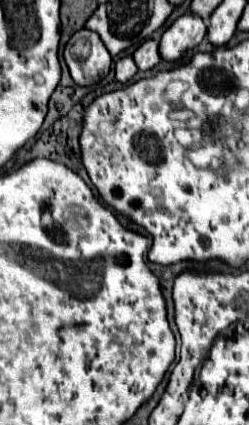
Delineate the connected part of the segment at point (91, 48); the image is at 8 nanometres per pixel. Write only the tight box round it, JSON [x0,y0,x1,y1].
[64,28,112,86]

